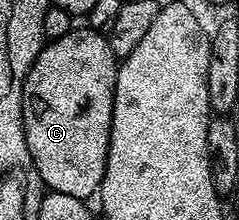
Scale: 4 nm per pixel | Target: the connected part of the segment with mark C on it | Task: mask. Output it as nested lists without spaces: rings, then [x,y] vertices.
[[[74,27],[71,28],[68,35],[64,35],[55,41],[46,41],[38,53],[38,58],[32,63],[22,88],[22,126],[24,127],[24,135],[28,143],[32,169],[38,172],[38,177],[47,185],[47,190],[79,199],[87,199],[86,197],[92,196],[93,193],[95,196],[101,190],[108,151],[110,150],[110,128],[112,127],[112,115],[114,114],[114,92],[116,91],[119,64],[119,58],[115,57],[110,46],[109,36],[104,33],[97,33],[95,29],[89,27],[83,27],[83,29]]]

